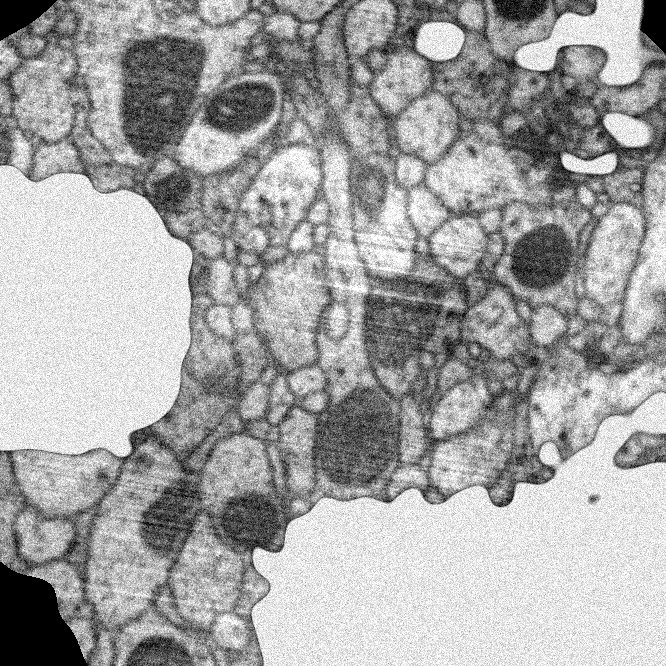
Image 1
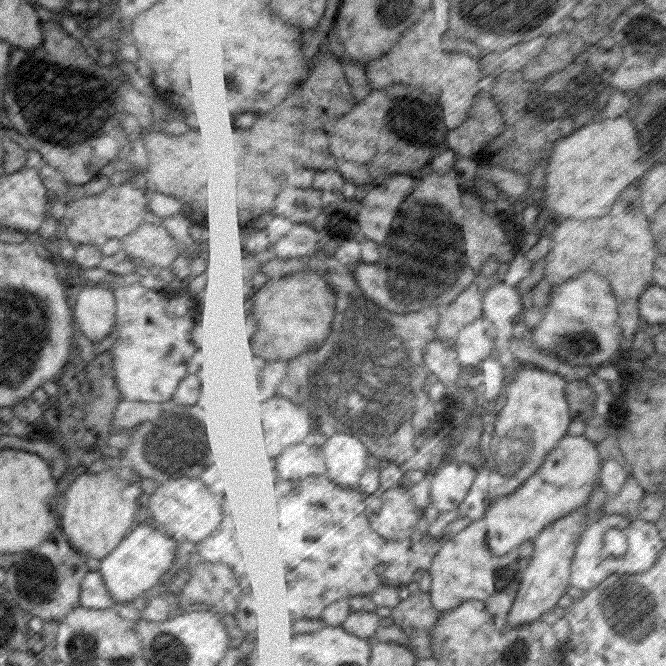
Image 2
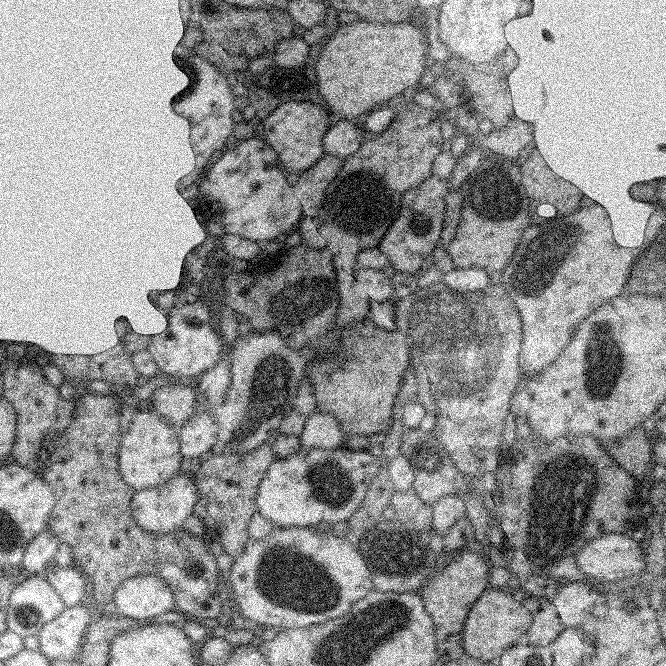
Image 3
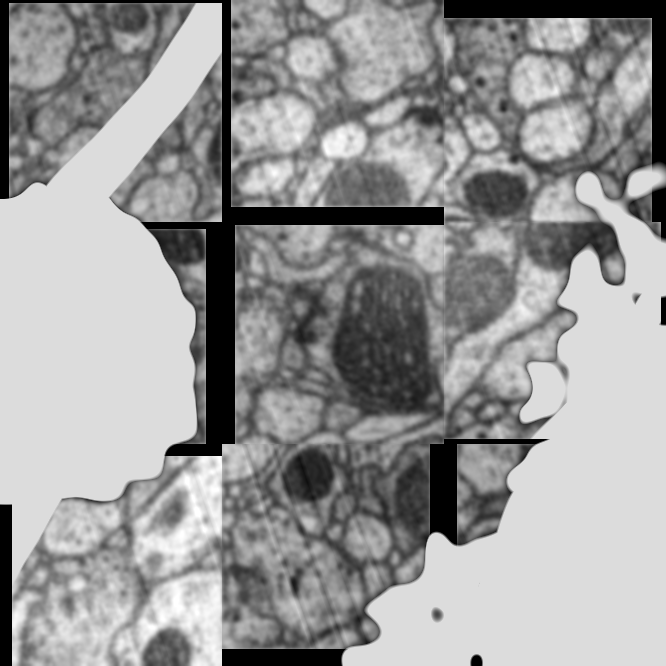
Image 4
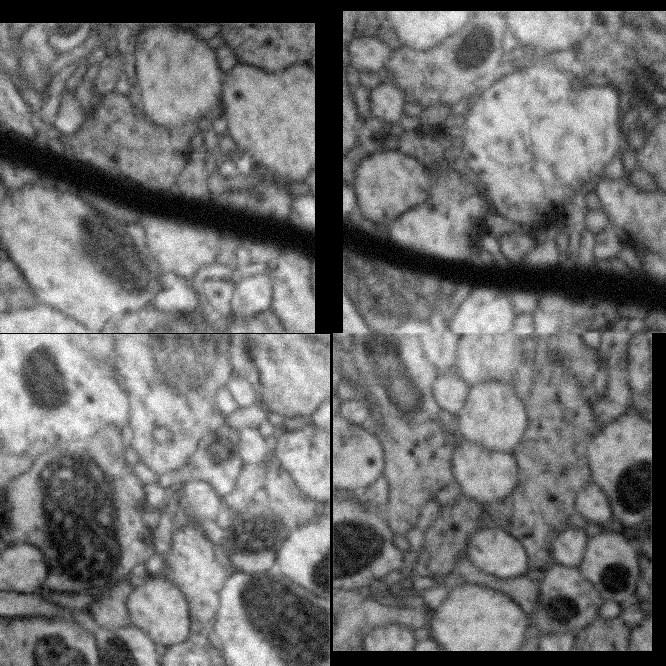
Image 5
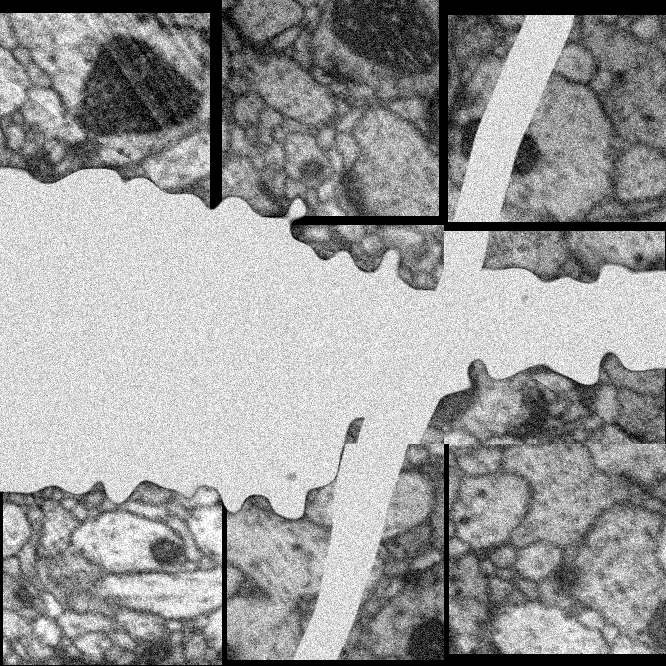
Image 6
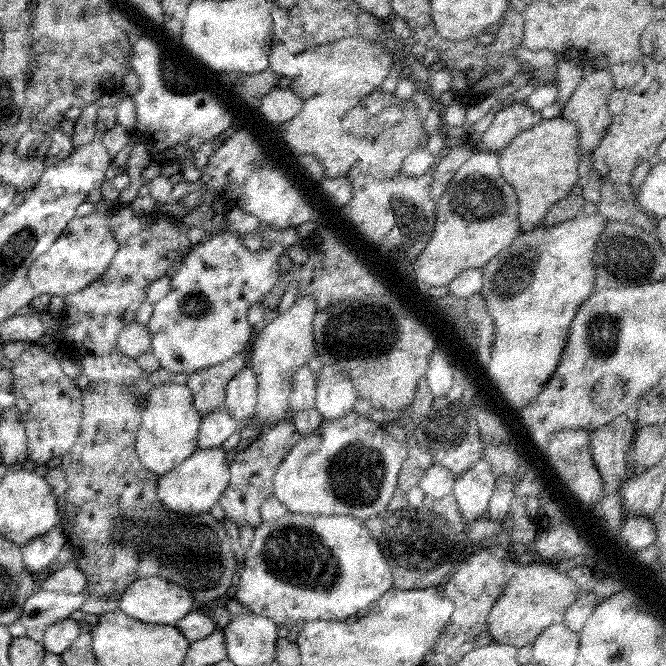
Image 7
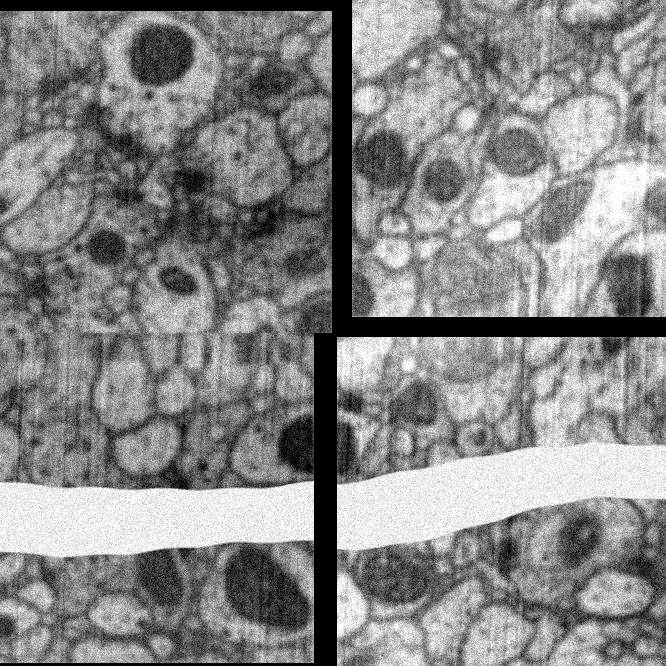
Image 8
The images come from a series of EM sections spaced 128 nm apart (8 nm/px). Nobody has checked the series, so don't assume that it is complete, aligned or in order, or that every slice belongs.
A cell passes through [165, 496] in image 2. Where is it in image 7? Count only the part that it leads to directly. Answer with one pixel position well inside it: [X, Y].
[169, 430]

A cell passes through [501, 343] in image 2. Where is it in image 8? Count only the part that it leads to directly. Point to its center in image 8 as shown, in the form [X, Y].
[370, 100]

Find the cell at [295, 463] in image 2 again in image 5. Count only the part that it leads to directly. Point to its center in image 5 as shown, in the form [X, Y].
[439, 345]

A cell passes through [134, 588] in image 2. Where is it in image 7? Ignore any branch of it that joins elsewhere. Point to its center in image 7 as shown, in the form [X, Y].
[194, 486]

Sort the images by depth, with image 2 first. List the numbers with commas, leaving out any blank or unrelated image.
2, 6, 4, 1, 5, 3, 8, 7

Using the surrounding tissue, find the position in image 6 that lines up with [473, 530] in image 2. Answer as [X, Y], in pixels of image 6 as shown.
[163, 527]

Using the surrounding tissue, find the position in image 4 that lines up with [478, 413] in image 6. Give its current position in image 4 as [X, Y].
[388, 160]

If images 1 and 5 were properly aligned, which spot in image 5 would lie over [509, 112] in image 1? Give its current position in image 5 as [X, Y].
[569, 388]

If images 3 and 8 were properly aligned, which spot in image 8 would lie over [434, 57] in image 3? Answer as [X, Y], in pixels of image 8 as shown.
[459, 16]

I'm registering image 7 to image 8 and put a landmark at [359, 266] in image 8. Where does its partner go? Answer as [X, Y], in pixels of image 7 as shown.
[379, 303]

